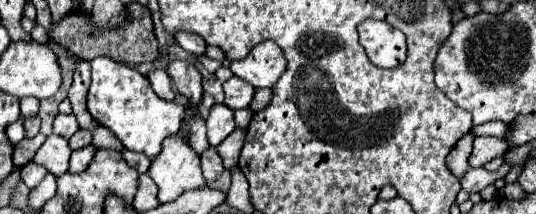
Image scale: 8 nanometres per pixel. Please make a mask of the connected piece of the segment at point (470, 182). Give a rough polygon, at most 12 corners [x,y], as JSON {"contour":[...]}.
{"contour":[[512,164],[498,172],[470,168],[460,178],[466,192],[482,190],[498,178],[506,178]]}

